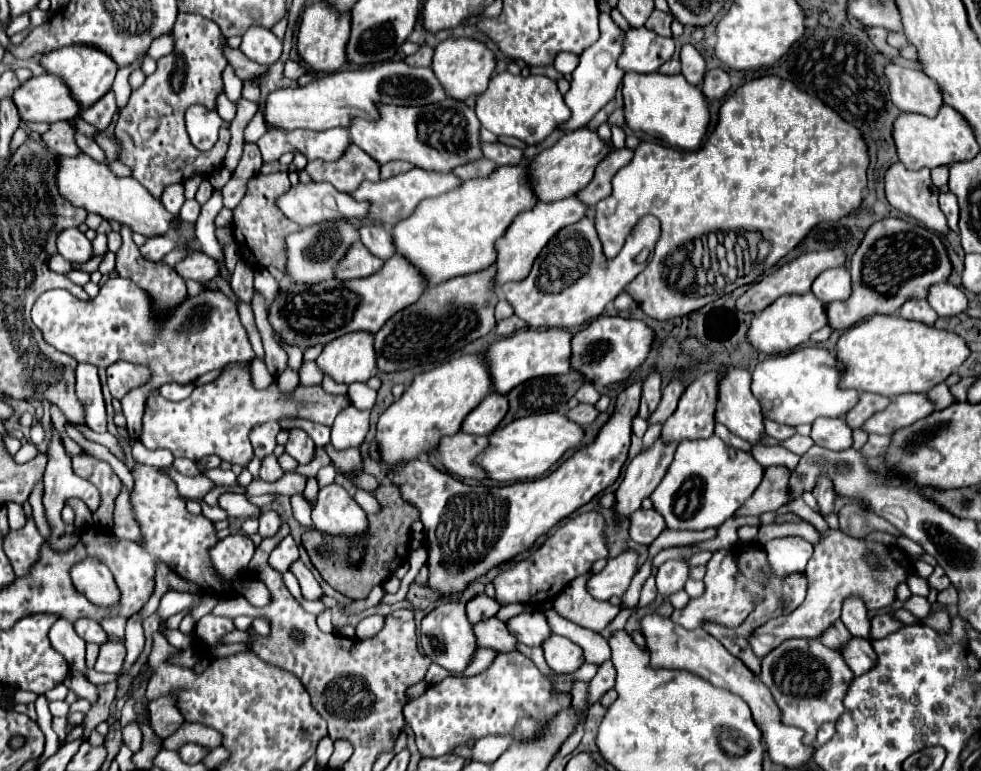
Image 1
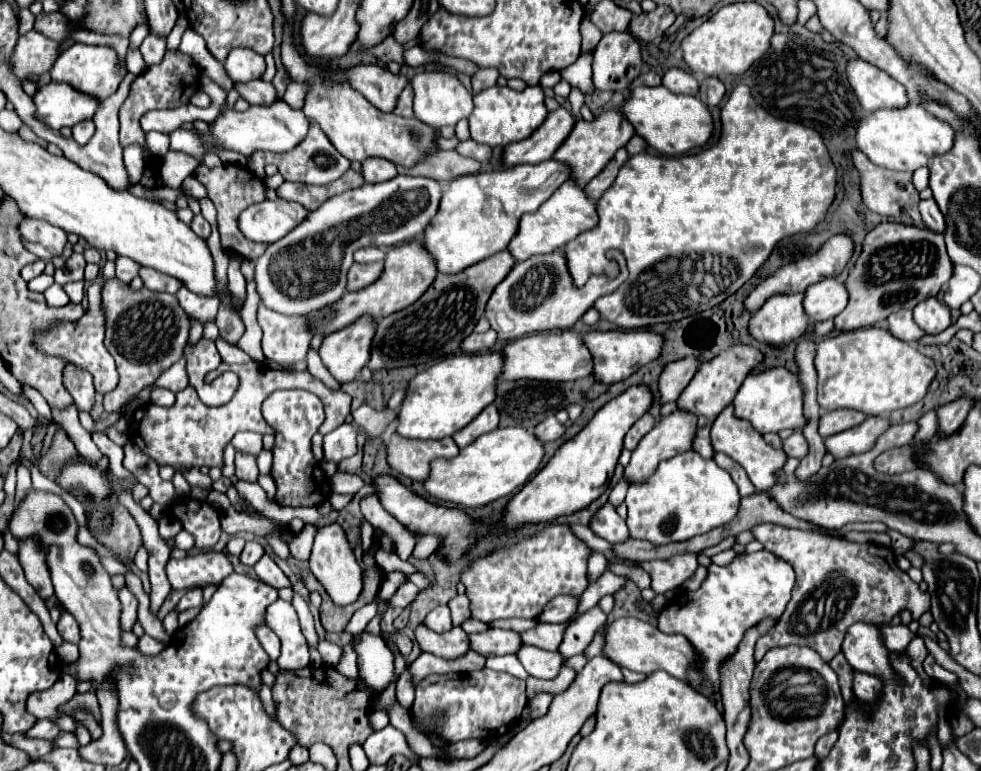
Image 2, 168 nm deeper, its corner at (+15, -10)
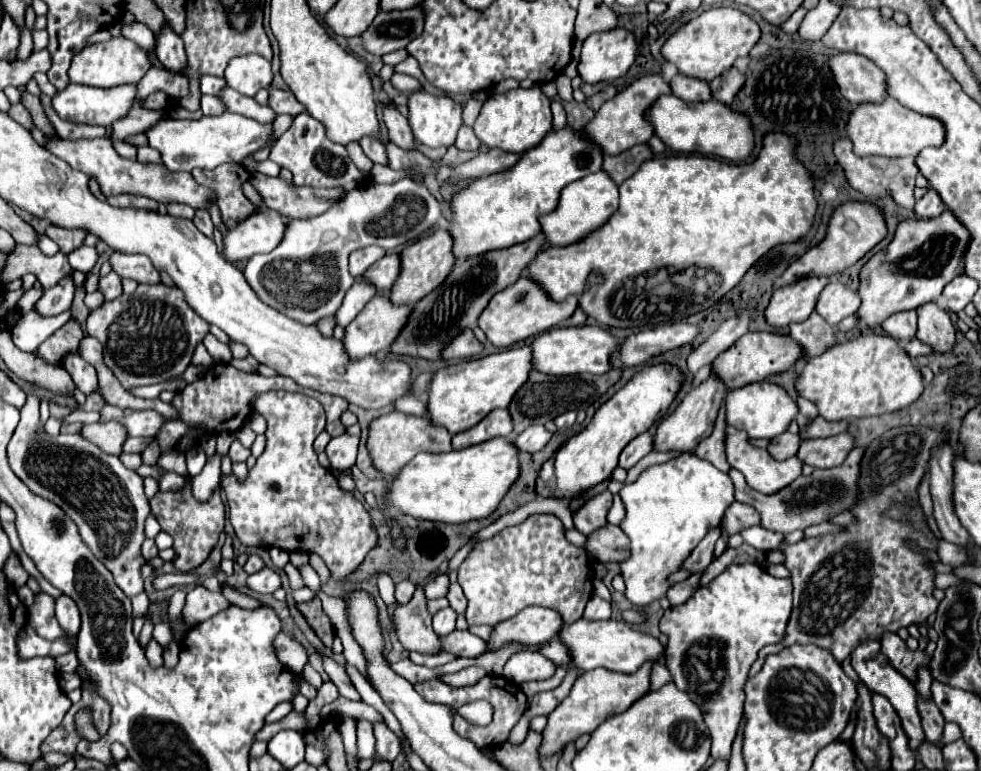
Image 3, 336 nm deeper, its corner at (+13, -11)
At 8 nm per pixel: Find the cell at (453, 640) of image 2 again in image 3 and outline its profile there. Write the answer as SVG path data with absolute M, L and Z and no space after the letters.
M420 585L410 603L396 607L394 625L404 649L428 655L442 651L442 641L432 629L432 615L426 611L426 597Z

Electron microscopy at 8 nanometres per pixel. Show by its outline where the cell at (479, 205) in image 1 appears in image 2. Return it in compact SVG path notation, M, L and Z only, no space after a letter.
M550 158L534 166L520 164L452 180L442 194L438 214L424 234L424 244L434 256L438 272L456 274L500 250L506 250L518 232L522 214L536 212L568 178L568 164Z

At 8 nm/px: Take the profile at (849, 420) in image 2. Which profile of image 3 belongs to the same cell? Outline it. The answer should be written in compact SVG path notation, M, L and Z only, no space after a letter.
M818 417L812 421L812 425L800 433L802 439L816 439L816 437L830 437L844 433L848 429L848 421L826 421L824 417Z

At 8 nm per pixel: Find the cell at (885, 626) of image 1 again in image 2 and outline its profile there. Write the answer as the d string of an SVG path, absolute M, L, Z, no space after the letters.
M900 624L900 626L882 626L880 630L884 634L884 644L890 652L906 650L906 646L910 644L910 640L915 636L904 624Z

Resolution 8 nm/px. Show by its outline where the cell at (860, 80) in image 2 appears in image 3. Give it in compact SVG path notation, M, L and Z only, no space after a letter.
M836 53L830 59L830 69L840 93L852 105L882 103L888 97L886 73L858 53Z

